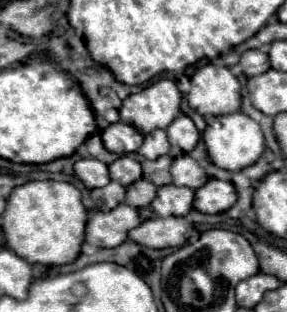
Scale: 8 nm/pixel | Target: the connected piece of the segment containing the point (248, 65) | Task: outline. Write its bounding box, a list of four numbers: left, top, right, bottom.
[239,49,271,77]

